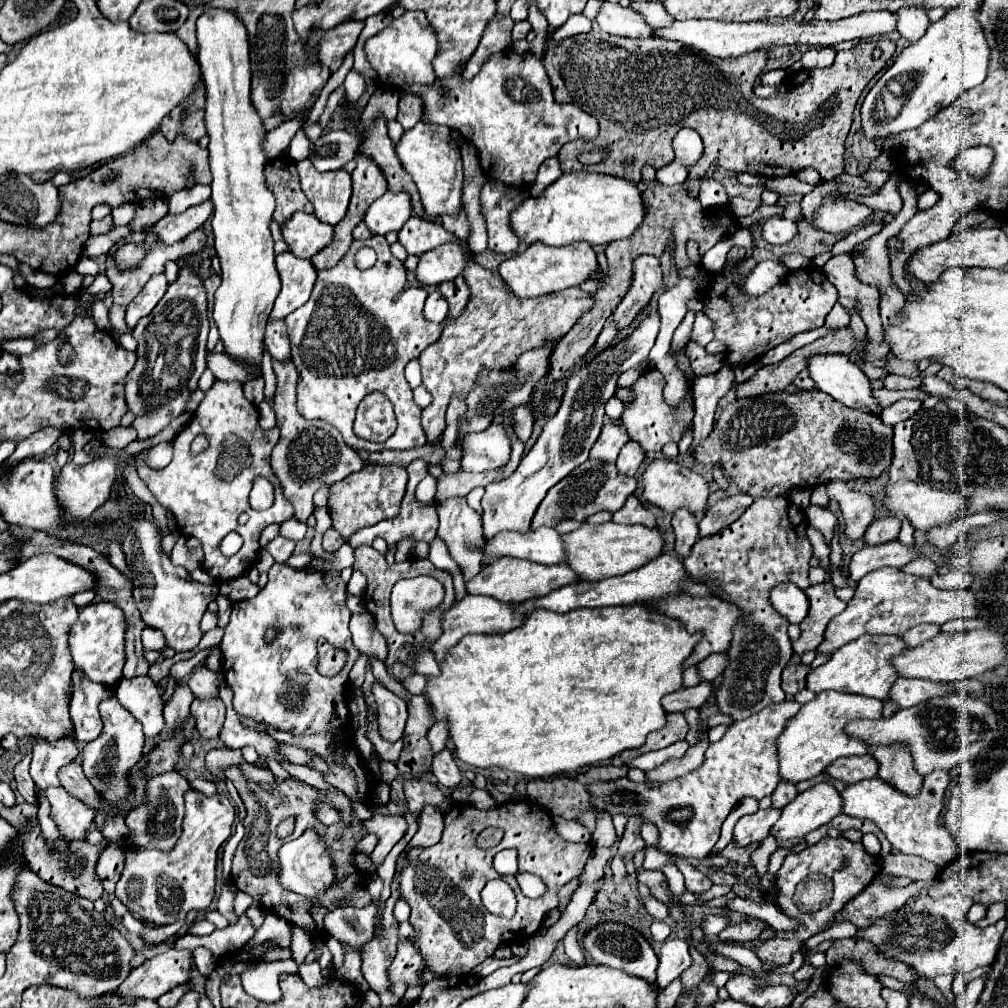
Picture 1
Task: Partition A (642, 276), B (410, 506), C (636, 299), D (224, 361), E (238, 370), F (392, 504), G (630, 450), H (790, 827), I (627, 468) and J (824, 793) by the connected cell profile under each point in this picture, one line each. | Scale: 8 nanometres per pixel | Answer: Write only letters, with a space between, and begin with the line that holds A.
A C
B
D E
F
G I
H J

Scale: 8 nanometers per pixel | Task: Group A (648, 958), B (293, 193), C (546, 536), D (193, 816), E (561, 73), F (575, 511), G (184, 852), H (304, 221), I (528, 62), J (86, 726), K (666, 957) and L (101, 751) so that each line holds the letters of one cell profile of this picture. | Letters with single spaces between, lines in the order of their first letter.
A
B
C
D G
E
F
H
I
J
K
L

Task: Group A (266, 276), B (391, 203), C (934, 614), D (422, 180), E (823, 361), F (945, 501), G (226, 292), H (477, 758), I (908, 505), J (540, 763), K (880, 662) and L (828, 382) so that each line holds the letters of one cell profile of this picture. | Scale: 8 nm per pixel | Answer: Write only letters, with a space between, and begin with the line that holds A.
A G
B
C
D
E L
F I
H J
K

